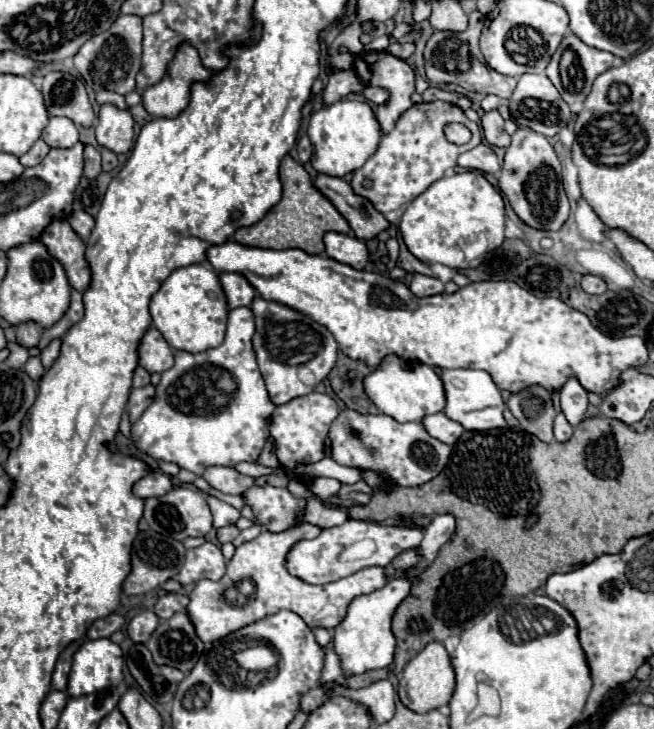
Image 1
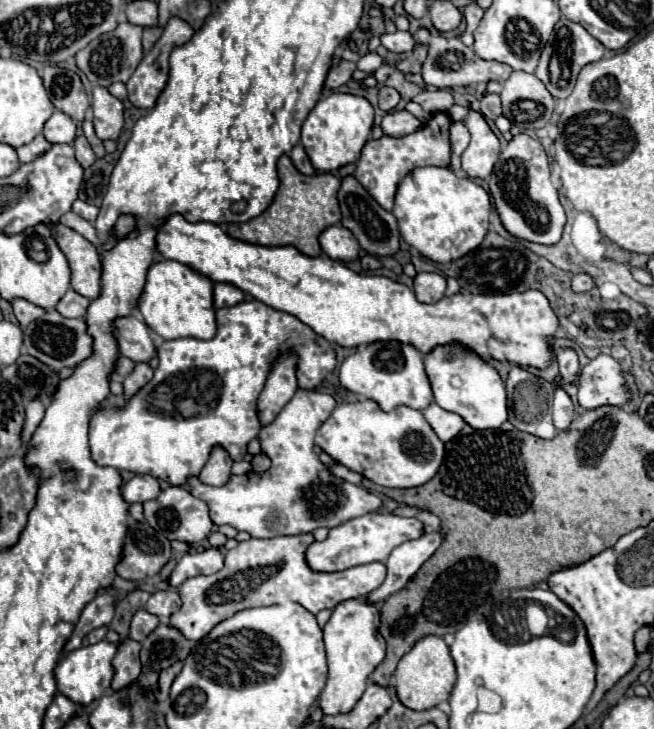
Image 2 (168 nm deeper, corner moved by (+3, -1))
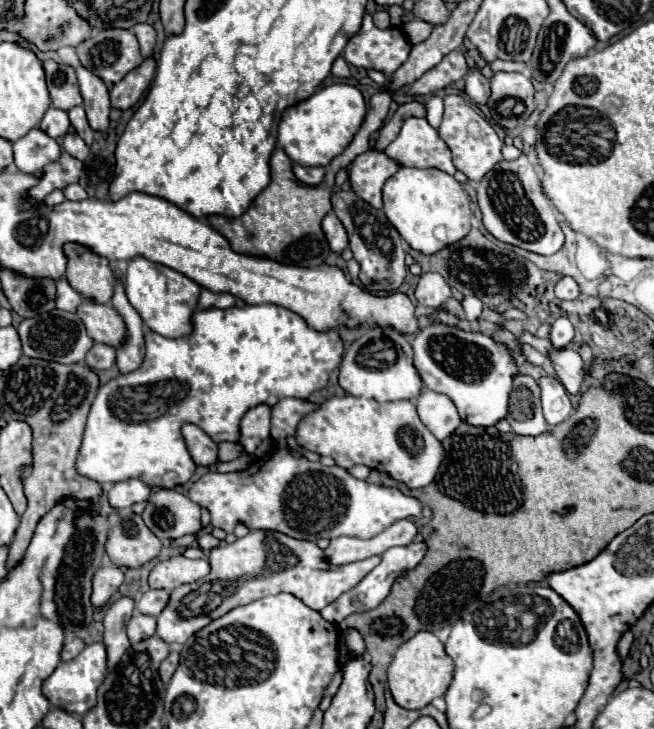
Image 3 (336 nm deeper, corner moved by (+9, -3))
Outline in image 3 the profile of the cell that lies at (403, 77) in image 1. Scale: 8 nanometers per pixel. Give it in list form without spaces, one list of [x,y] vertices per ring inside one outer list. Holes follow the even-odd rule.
[[[424,118],[422,122],[404,122],[400,134],[384,152],[396,158],[402,166],[438,168],[448,174],[456,172],[450,148]]]

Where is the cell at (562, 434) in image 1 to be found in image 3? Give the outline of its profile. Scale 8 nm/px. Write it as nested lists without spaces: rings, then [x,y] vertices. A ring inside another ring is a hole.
[[[542,378],[538,384],[542,388],[542,410],[546,422],[550,426],[564,422],[572,410],[566,388],[556,378]]]

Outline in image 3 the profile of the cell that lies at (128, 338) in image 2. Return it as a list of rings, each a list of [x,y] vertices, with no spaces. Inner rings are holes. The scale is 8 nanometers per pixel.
[[[82,300],[78,312],[80,320],[84,322],[90,338],[100,344],[118,348],[128,340],[128,330],[122,316],[104,304],[96,304],[90,300]]]

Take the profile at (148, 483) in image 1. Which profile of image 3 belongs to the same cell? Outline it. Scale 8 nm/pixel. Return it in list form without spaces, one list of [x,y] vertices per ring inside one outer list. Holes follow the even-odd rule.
[[[132,478],[132,480],[116,482],[108,490],[108,498],[110,498],[110,506],[112,508],[130,508],[136,502],[146,502],[150,492],[152,490],[150,490],[148,484],[144,484],[138,478]]]

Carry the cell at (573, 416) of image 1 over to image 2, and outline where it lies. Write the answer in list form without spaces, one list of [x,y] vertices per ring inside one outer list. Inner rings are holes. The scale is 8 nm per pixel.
[[[560,348],[556,350],[556,360],[560,366],[560,374],[564,378],[564,382],[570,382],[576,378],[580,366],[578,366],[578,356],[572,348]]]

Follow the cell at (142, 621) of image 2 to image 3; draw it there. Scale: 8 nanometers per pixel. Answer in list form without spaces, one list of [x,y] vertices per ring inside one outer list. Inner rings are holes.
[[[136,612],[132,616],[132,620],[128,622],[130,642],[140,642],[148,636],[154,636],[154,630],[156,630],[156,620],[152,616],[146,616],[146,614],[140,614],[140,612]]]

